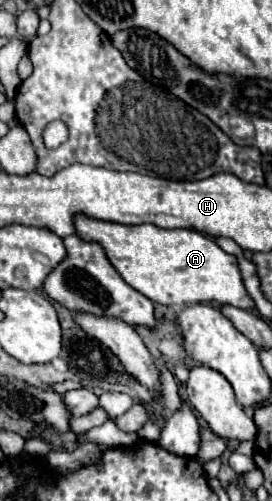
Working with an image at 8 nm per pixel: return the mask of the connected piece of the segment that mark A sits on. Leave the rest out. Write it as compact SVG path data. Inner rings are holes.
M77 216L75 228L83 240L99 242L123 280L157 304L189 306L219 302L249 312L255 308L255 300L247 294L243 284L237 258L223 252L213 238L205 238L205 234L197 230L165 230L155 224L125 226L87 216Z

